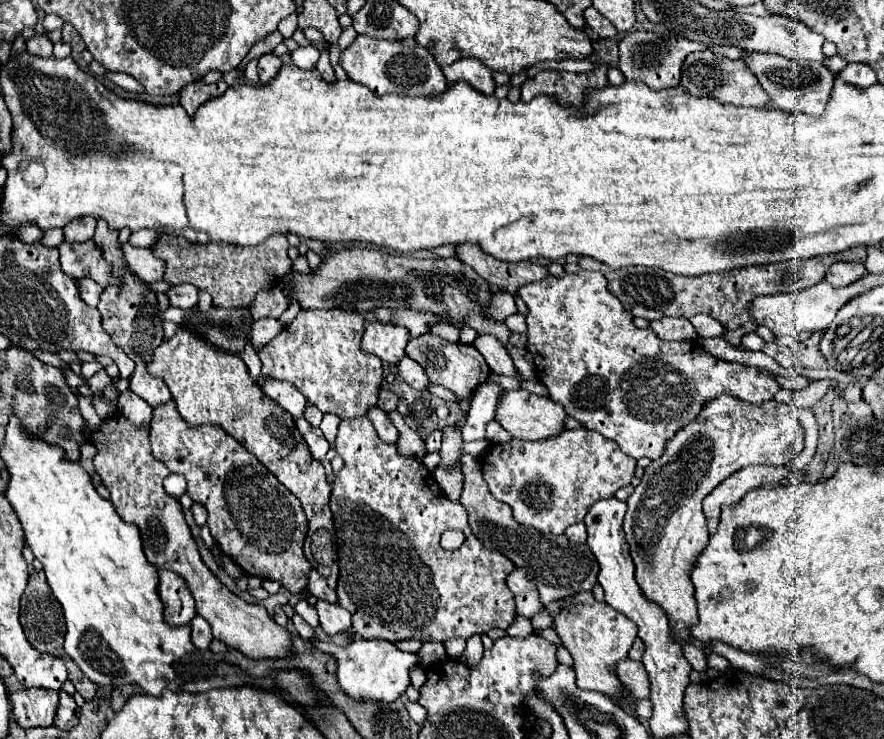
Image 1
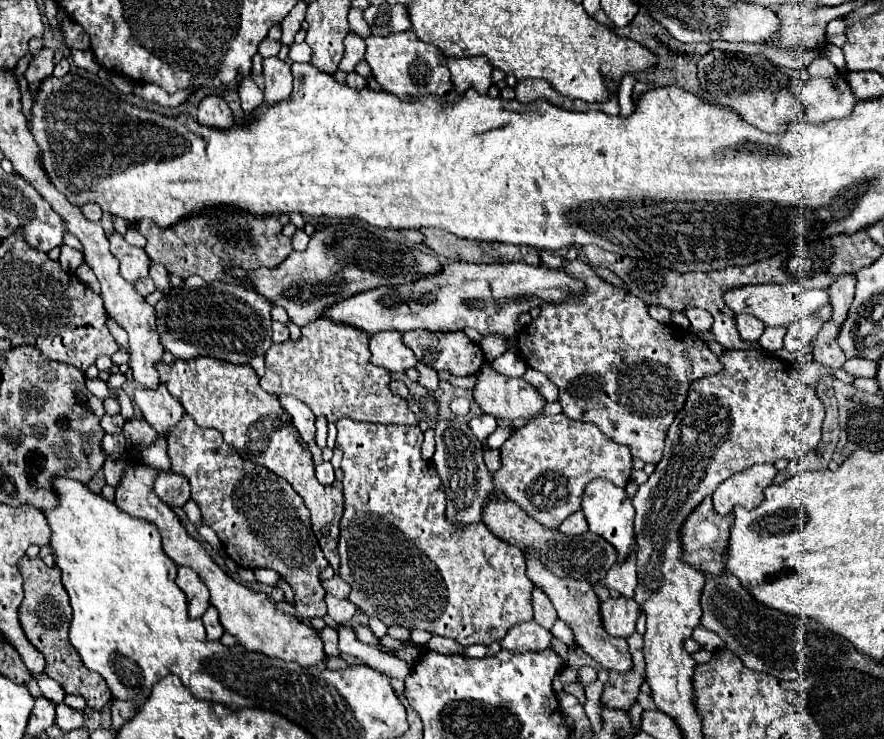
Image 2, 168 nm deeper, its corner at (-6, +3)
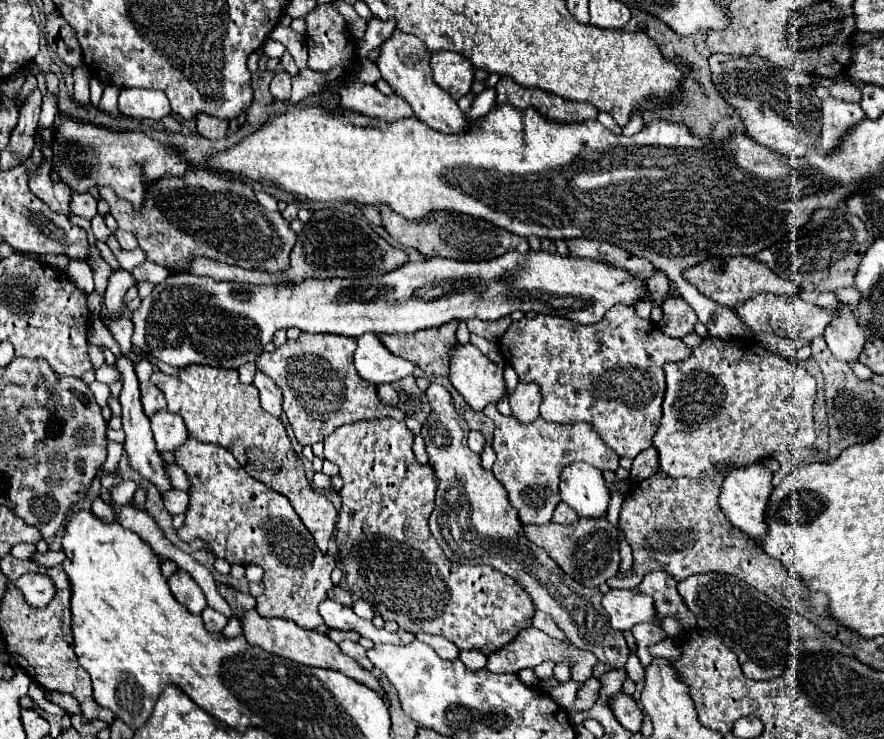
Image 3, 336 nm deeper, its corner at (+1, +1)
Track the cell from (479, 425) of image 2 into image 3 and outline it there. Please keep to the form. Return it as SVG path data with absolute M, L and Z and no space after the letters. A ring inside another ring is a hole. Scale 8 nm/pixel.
M472 430L470 432L470 436L468 436L468 446L470 446L470 450L472 452L476 452L476 454L482 454L484 452L484 436L480 434L480 432L476 432L476 430Z

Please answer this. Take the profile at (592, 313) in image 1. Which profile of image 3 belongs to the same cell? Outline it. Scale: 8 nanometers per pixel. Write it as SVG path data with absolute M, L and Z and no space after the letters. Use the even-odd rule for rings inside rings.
M614 306L606 312L602 322L592 326L574 324L560 316L538 314L512 322L500 338L500 350L506 354L510 366L516 370L520 382L534 382L540 388L542 404L540 416L558 424L590 424L596 434L614 448L620 456L636 458L652 444L662 418L662 394L666 390L662 366L664 362L678 362L690 356L690 348L678 338L670 338L658 330L656 324L642 320L630 306Z

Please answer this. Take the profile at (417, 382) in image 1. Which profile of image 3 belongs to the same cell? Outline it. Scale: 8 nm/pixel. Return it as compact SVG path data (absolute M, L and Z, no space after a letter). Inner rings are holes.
M430 384L426 396L430 400L430 414L422 426L422 438L430 454L430 466L440 480L436 506L430 516L430 530L444 554L452 562L470 566L486 564L514 578L532 596L538 610L554 616L574 646L590 650L600 658L600 662L612 668L624 668L630 648L624 634L610 626L610 618L600 602L602 592L574 582L540 546L534 546L526 538L524 524L518 520L518 510L510 504L506 488L494 478L492 472L482 470L480 456L466 446L470 426L456 412L450 392L442 384ZM608 646L620 650L614 662L610 662L604 654L604 648Z

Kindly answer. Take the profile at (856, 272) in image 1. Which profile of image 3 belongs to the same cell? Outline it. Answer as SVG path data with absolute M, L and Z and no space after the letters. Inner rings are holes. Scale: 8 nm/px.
M846 304L840 308L840 318L834 318L834 322L826 328L824 338L832 356L850 364L858 362L858 356L866 344L866 334Z

